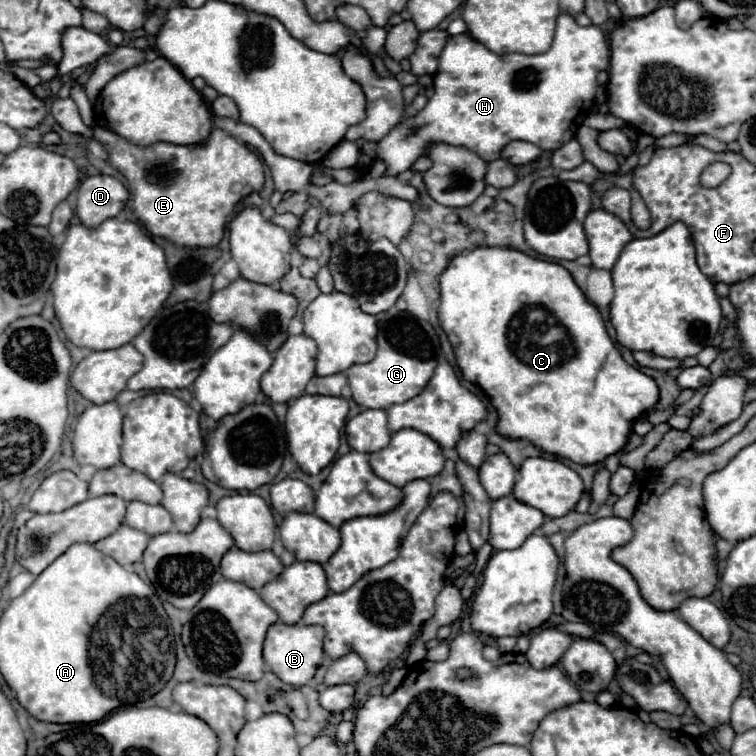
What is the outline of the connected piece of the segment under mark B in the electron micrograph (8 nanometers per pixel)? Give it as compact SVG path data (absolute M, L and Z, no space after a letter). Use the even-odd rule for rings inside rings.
M276 622L270 626L264 640L264 660L282 682L296 688L304 686L314 678L316 668L322 664L322 658L324 658L322 640L324 640L322 626L306 626L306 624L288 626L284 622Z

